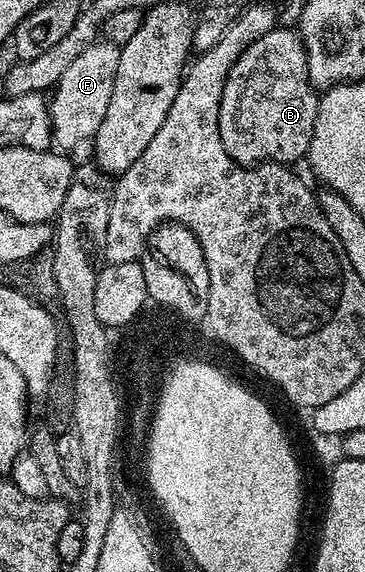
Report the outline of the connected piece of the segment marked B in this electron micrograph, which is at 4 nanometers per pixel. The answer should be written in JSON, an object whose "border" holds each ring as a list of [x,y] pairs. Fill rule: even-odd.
{"border":[[[284,28],[267,32],[267,36],[255,40],[255,44],[251,44],[251,48],[243,51],[239,60],[235,60],[225,81],[219,119],[223,148],[241,166],[255,166],[262,162],[297,164],[293,162],[300,158],[302,161],[309,153],[311,136],[315,132],[318,101],[318,91],[309,80],[305,45],[301,43],[300,33],[296,29]]]}

